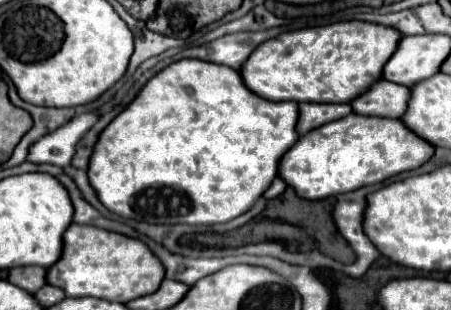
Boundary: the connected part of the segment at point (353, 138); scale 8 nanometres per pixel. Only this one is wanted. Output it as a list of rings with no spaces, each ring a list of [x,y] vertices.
[[[351,113],[351,117],[343,117],[339,121],[333,121],[331,125],[323,125],[319,129],[313,129],[311,133],[301,135],[297,145],[293,145],[283,155],[279,163],[279,177],[283,177],[303,199],[327,199],[327,197],[349,193],[373,183],[381,183],[403,171],[417,169],[423,163],[427,163],[433,157],[433,153],[435,153],[435,147],[423,137],[417,137],[417,133],[411,133],[411,129],[407,129],[405,123],[399,119],[365,117],[365,115]]]

